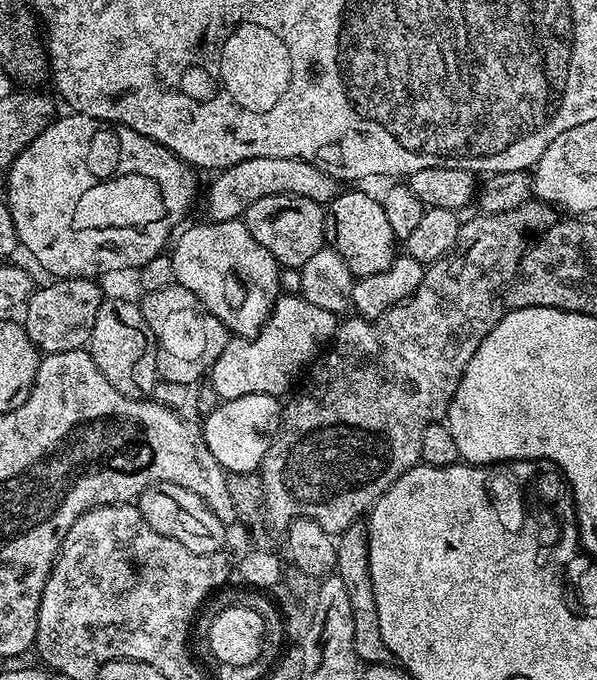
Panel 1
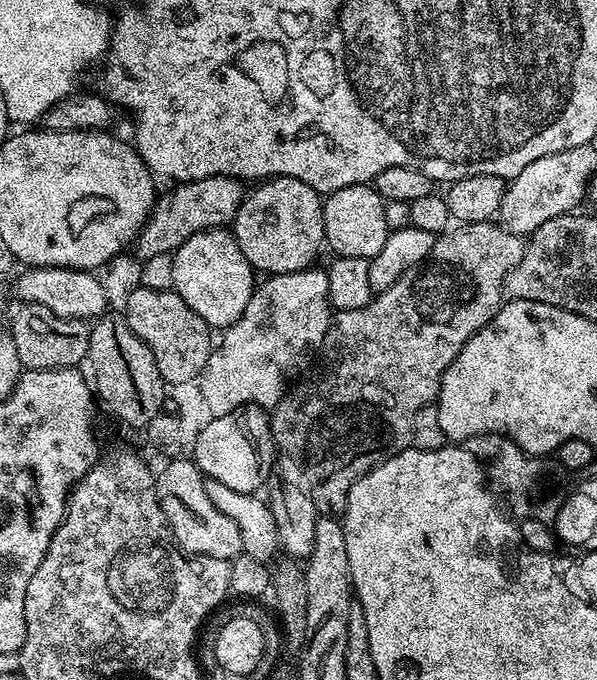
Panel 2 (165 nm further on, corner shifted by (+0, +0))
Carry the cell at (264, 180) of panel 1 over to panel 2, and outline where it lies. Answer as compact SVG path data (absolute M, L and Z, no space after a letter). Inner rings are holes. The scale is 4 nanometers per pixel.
M211 176L175 185L169 196L163 195L157 199L147 223L137 236L134 245L135 255L144 260L157 254L172 254L180 248L182 242L196 232L231 225L246 194L242 187L243 183L237 177L230 176Z

